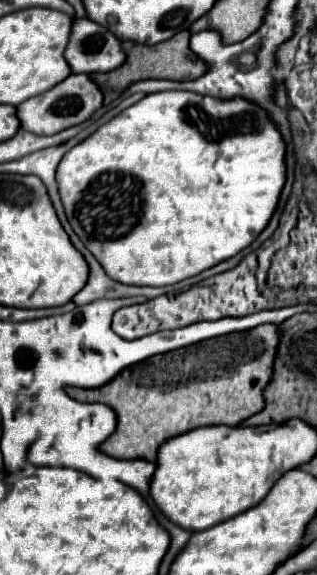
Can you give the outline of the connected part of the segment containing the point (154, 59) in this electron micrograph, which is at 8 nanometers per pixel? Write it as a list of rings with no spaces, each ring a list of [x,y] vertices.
[[[188,30],[178,32],[176,36],[172,36],[170,40],[162,42],[162,44],[154,44],[154,46],[146,46],[146,44],[136,44],[136,42],[124,42],[122,48],[126,52],[126,62],[112,70],[112,72],[104,72],[104,74],[92,74],[92,80],[100,86],[102,94],[104,94],[104,104],[110,104],[112,100],[120,98],[120,94],[134,82],[138,80],[148,80],[148,78],[164,78],[164,80],[196,80],[198,76],[208,72],[208,66],[202,58],[198,58],[190,46],[188,46]]]

